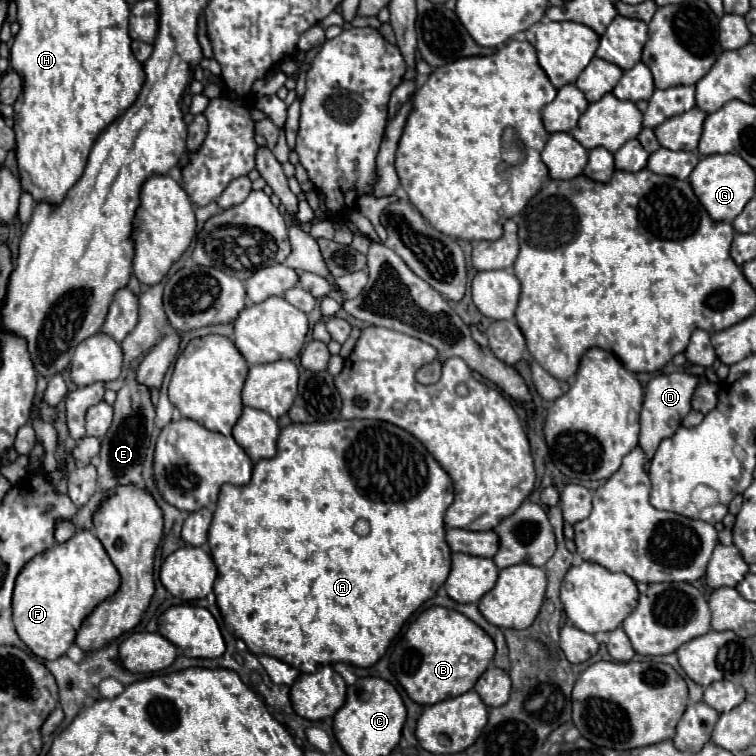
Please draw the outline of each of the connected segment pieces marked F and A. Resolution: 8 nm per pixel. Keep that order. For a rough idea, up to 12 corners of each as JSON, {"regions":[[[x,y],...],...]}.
{"regions":[[[90,530],[34,556],[12,622],[40,658],[66,654],[120,586]],[[292,423],[208,544],[226,628],[370,668],[450,574],[450,476]]]}

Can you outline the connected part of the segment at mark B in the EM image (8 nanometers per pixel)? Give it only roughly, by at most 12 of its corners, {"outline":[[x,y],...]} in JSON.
{"outline":[[456,610],[408,626],[390,668],[414,702],[472,690],[494,642]]}

